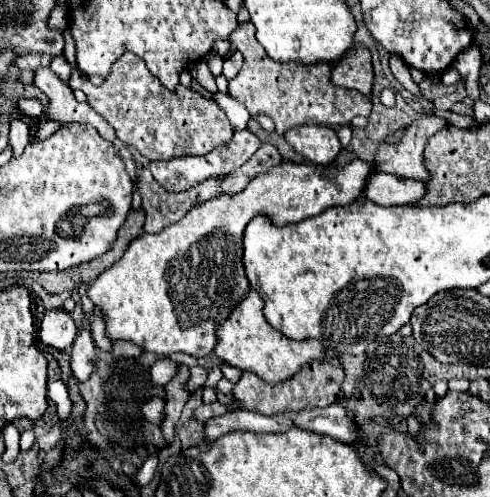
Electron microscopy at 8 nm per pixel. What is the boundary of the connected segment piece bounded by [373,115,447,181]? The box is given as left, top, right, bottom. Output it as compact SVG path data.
M437 115L419 117L409 127L405 127L405 133L399 143L381 141L379 149L375 151L373 167L383 173L425 181L429 173L423 167L423 149L427 141L445 125L447 121Z

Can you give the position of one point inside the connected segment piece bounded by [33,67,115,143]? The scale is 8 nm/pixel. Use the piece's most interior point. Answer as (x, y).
(63, 107)

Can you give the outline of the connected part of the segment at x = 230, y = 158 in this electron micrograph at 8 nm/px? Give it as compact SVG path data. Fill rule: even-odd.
M243 129L243 131L237 133L237 137L231 139L231 143L227 143L223 147L215 147L205 157L183 157L183 159L169 159L169 161L151 161L149 169L151 169L151 173L153 173L153 177L159 185L163 185L167 191L179 193L179 191L185 191L193 185L203 183L209 177L227 177L227 175L231 175L237 167L247 163L259 147L261 147L259 137L255 137L249 129Z

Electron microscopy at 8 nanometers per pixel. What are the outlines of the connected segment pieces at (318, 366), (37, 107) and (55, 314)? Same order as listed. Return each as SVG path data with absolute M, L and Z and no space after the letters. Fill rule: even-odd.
M325 357L321 361L311 361L305 367L301 367L291 379L287 379L287 383L281 381L277 385L265 383L253 371L243 371L241 379L233 387L233 399L239 405L239 409L255 411L263 415L275 415L279 411L301 411L301 409L311 409L311 407L327 407L335 403L337 393L341 391L343 379L345 379L345 369L339 357Z
M19 99L17 101L17 107L23 115L41 115L43 113L43 107L39 101L31 101L31 99Z
M53 309L45 313L39 331L39 339L43 345L59 351L67 351L73 345L75 335L77 335L77 325L69 313L61 309Z

